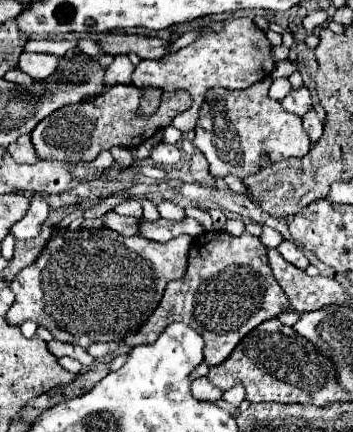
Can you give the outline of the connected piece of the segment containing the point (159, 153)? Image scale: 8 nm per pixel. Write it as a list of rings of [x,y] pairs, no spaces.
[[[159,143],[153,148],[150,158],[158,164],[174,165],[181,159],[181,151],[175,145]]]

